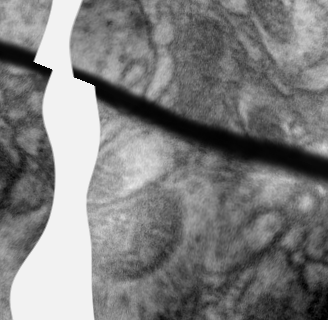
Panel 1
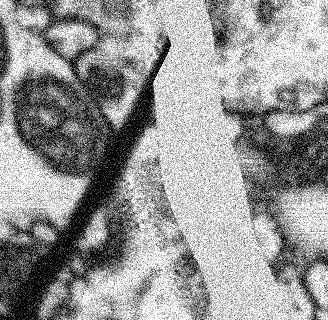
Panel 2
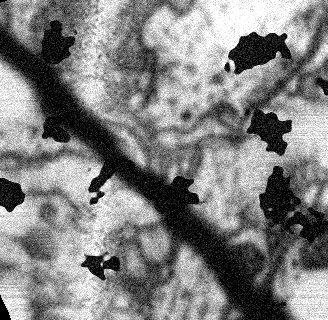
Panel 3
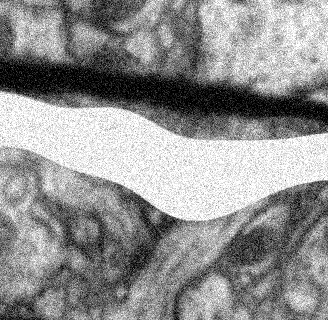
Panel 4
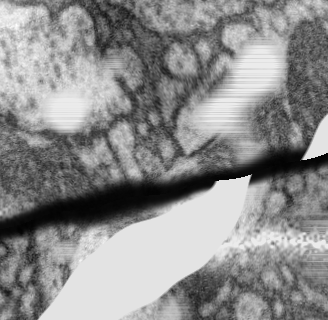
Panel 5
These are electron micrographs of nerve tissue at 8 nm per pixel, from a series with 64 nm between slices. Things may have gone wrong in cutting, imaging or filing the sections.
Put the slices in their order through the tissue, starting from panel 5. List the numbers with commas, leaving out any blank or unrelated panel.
5, 2, 1, 4, 3

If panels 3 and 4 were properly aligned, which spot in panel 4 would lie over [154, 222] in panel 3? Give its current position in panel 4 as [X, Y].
[118, 229]

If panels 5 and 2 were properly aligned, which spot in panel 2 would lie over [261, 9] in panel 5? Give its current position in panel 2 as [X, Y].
[35, 7]

